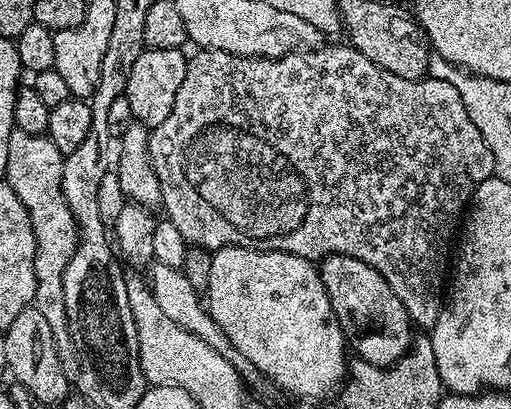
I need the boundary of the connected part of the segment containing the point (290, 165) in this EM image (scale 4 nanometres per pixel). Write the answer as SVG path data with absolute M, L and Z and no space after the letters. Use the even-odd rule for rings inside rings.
M351 45L324 46L294 51L280 59L247 59L225 51L203 49L189 58L186 77L182 80L182 89L178 89L178 97L174 97L170 117L166 117L162 125L151 128L148 136L150 161L154 165L154 173L158 173L158 181L162 181L163 214L191 246L204 247L213 253L221 247L249 247L255 251L281 251L313 261L319 261L326 255L345 255L366 261L366 265L378 269L386 285L398 293L398 301L402 301L413 324L420 329L431 329L446 302L444 274L450 271L448 250L454 247L452 234L455 231L457 234L458 224L478 185L493 178L494 153L490 153L490 145L486 145L482 133L478 133L478 125L470 121L470 113L466 113L466 105L462 105L458 89L454 89L450 81L431 77L394 77L394 73L386 73L386 69L362 57L362 53Z

